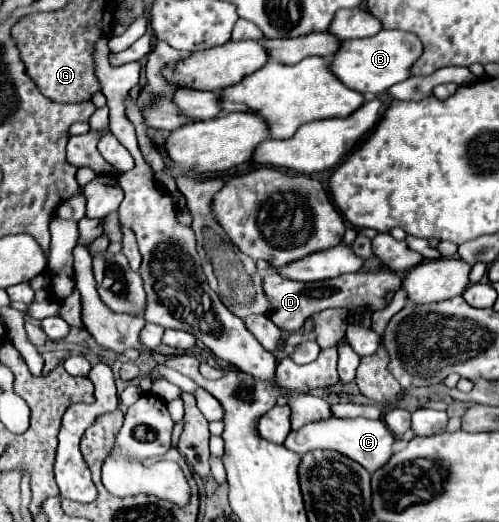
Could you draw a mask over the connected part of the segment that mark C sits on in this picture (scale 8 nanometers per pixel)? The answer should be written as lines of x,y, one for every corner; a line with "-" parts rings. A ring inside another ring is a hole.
326,418
318,422
310,422
302,426
300,430
292,430
288,438
284,440
284,446
300,456
312,450
334,450
338,454
344,454
346,458
362,464
368,472
378,470
382,462
390,458
394,452
394,434
386,430
386,424
382,420
366,420
366,418

